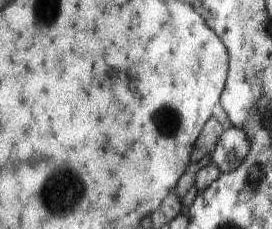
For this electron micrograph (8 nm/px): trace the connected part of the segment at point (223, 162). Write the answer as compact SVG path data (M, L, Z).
M229 127L222 132L217 141L212 161L220 172L234 171L243 162L250 151L250 136L239 127Z

